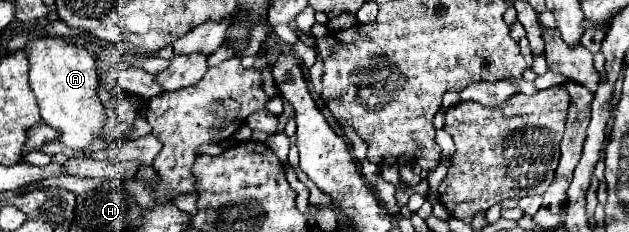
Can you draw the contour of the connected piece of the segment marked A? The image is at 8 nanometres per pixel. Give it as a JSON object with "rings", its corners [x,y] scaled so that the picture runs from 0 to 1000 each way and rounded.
{"rings":[[[92,155],[51,164],[35,216],[48,267],[48,379],[60,422],[67,517],[92,560],[99,621],[134,647],[169,534],[169,491],[153,405],[156,319],[149,250],[134,198]]]}

